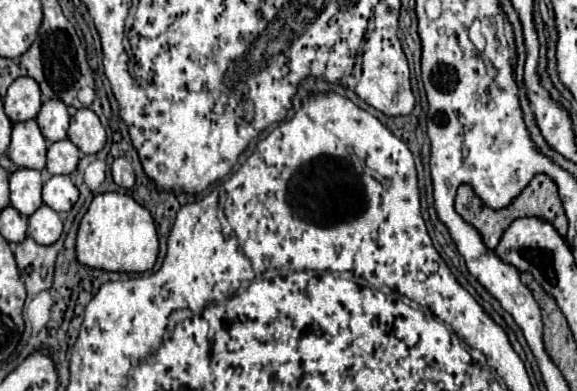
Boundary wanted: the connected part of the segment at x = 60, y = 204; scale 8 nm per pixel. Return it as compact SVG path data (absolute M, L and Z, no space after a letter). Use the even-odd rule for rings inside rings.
M52 176L48 182L44 182L42 200L56 212L68 212L78 200L78 188L70 176Z

